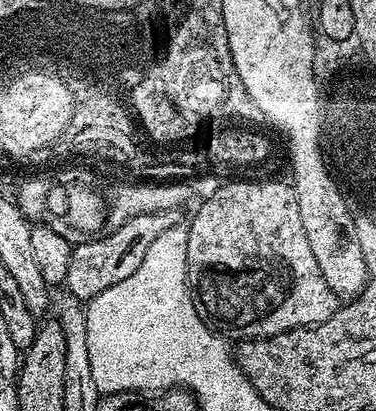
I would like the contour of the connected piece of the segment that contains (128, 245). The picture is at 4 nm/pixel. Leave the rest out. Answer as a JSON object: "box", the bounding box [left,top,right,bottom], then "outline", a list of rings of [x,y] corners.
{"box":[64,212,176,303],"outline":[[[173,212],[149,213],[136,215],[128,219],[120,227],[109,230],[105,235],[98,235],[91,241],[86,241],[74,246],[72,263],[68,267],[68,279],[64,286],[65,292],[79,303],[89,303],[93,297],[100,295],[100,291],[108,291],[108,287],[116,287],[123,279],[128,279],[136,267],[144,260],[148,247],[159,235],[164,235],[176,223]]]}

